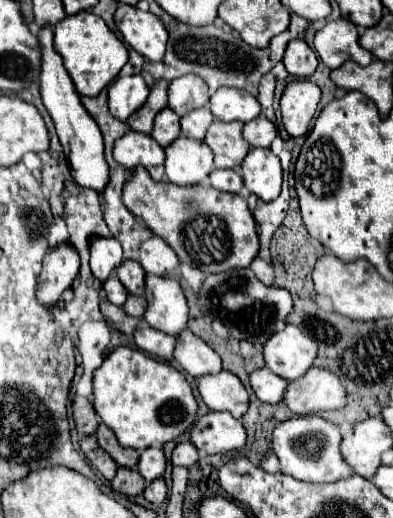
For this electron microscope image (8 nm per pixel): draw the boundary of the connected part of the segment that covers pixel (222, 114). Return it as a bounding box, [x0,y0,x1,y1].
[210,88,260,122]

